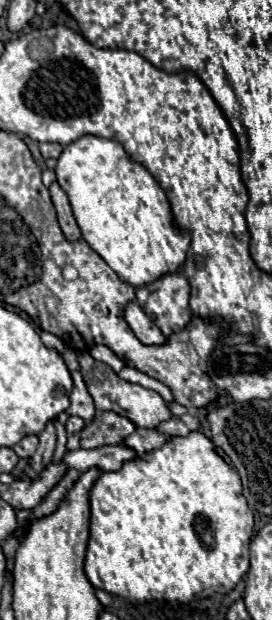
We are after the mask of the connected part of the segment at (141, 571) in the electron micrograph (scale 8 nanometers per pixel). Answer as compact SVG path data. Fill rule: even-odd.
M192 431L186 437L172 437L168 439L160 449L156 451L148 451L144 453L144 457L136 457L130 459L122 465L120 471L114 473L102 473L96 483L90 489L90 536L88 539L88 549L86 549L86 561L84 561L84 571L86 577L90 579L90 583L96 589L104 589L108 593L120 595L124 599L128 599L130 603L142 603L142 601L156 601L156 599L166 599L166 601L192 601L198 597L210 597L214 593L228 593L234 589L234 585L246 575L246 571L250 569L250 561L248 561L248 545L254 533L254 513L248 507L244 495L242 495L242 483L240 483L240 475L232 463L232 459L228 459L228 455L216 447L204 433L200 431Z

